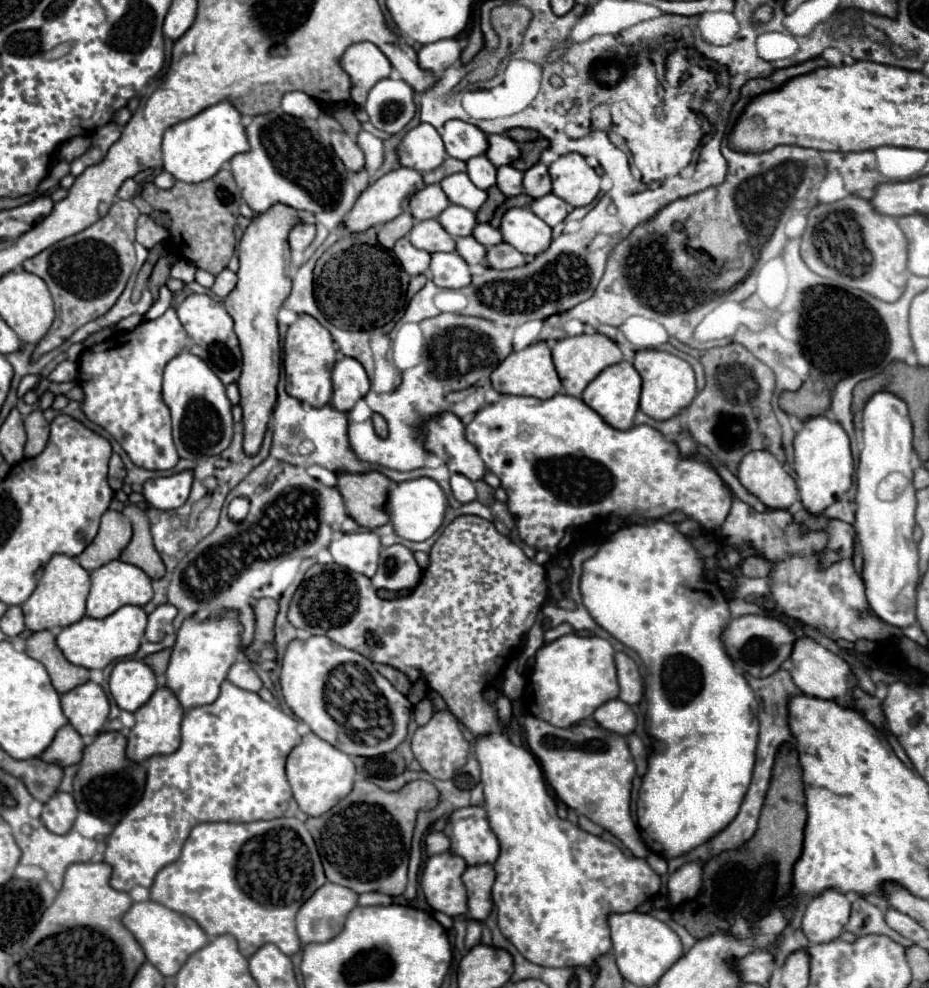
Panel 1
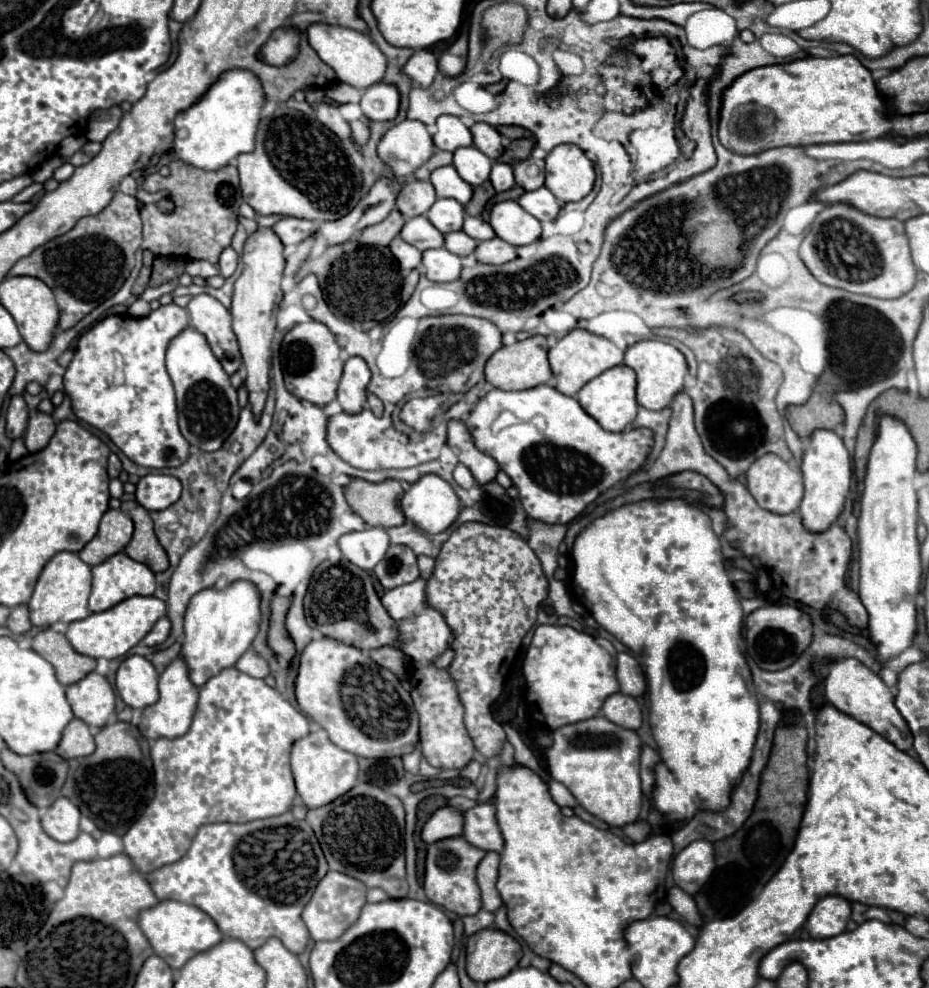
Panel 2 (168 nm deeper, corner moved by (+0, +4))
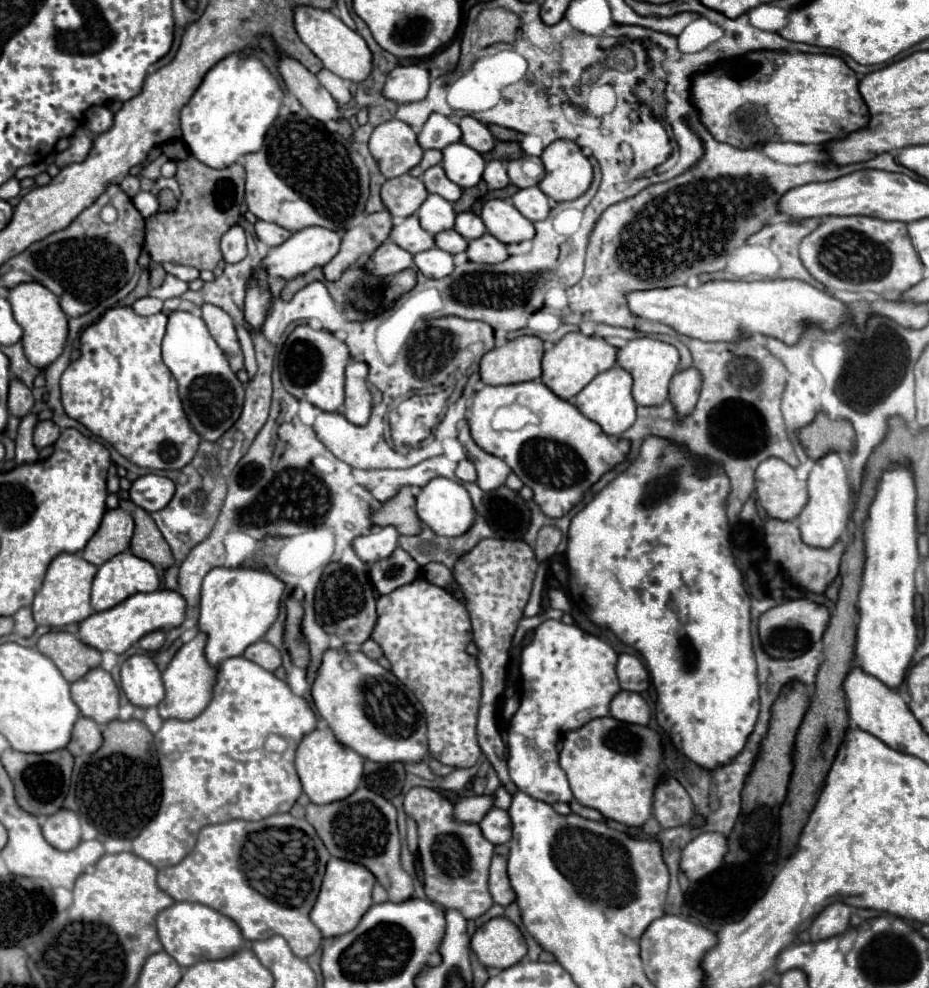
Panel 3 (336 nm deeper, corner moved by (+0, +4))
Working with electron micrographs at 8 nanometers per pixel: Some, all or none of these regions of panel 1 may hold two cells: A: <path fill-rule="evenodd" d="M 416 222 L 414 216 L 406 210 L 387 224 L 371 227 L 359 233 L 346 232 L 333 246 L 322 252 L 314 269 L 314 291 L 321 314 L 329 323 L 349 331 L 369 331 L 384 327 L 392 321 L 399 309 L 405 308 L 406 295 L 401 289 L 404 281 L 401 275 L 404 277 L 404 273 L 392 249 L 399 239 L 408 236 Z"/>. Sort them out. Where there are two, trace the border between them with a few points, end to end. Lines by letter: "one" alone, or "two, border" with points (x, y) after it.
A: two, border (377, 227), (376, 236), (378, 241), (391, 250)

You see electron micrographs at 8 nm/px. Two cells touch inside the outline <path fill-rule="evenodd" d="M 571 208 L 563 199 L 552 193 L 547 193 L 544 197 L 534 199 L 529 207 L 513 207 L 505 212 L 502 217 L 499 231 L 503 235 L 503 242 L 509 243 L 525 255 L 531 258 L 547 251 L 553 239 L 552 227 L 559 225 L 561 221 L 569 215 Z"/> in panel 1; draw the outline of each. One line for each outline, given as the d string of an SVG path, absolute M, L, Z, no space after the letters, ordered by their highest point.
M553 192L547 193L544 197L539 197L539 199L534 199L533 203L529 205L529 209L531 209L537 217L543 219L549 227L555 227L559 225L561 221L563 222L571 210L569 204L560 197L557 197Z
M513 207L502 217L499 231L503 242L509 243L531 258L547 251L553 239L552 227L537 217L529 207Z

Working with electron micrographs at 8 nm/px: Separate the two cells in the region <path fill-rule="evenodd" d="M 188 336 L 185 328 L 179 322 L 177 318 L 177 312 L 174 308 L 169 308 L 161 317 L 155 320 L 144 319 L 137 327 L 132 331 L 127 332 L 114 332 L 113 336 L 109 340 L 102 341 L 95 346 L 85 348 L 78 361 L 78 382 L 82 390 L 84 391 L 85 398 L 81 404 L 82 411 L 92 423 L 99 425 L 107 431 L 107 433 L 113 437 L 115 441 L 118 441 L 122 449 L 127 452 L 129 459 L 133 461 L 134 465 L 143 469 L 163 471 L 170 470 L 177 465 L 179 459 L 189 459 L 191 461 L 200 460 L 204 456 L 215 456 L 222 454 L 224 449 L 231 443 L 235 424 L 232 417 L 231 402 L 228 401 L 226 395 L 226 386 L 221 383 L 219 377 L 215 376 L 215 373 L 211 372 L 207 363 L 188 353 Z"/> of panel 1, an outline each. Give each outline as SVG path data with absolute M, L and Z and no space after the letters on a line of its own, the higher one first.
M169 308L158 319L144 319L132 331L115 331L109 340L85 348L79 357L77 383L85 394L81 404L84 415L118 441L137 467L155 471L170 470L180 459L172 437L170 411L162 398L162 379L167 363L187 349L187 332L177 318L176 309Z
M186 350L165 366L162 398L172 422L172 437L180 459L200 460L204 456L222 454L231 443L235 424L226 386L211 372L207 363Z

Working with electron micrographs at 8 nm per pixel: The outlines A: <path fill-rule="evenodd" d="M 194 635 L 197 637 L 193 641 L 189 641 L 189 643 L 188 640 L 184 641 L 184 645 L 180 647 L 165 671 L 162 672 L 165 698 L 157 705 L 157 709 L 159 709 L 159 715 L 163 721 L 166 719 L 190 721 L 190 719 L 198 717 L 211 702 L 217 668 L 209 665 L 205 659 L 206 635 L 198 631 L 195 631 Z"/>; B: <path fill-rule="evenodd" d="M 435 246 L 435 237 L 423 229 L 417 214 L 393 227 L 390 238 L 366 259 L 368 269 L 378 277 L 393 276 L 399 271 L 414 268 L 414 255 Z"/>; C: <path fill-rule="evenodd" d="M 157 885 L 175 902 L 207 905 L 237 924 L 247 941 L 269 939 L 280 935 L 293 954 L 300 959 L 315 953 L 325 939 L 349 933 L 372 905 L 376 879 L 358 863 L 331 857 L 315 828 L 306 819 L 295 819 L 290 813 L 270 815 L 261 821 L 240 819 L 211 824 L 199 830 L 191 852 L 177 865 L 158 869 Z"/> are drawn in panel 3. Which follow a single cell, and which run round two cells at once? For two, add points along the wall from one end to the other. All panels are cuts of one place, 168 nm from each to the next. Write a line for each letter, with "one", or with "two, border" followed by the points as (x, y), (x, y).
A: one
B: two, border (390, 237), (396, 244), (413, 255)
C: two, border (332, 857), (326, 863), (316, 899), (308, 913), (308, 917), (323, 936)

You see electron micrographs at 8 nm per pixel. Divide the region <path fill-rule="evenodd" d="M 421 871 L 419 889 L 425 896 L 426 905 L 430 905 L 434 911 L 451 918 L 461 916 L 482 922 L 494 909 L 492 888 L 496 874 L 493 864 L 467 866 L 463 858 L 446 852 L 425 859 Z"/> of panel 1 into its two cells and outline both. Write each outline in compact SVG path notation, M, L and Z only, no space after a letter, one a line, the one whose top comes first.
M449 852L425 859L419 889L425 896L426 905L451 918L467 917L467 894L461 879L466 867L463 858Z
M493 864L466 867L461 874L467 894L467 919L484 921L494 909L492 888L496 874Z

